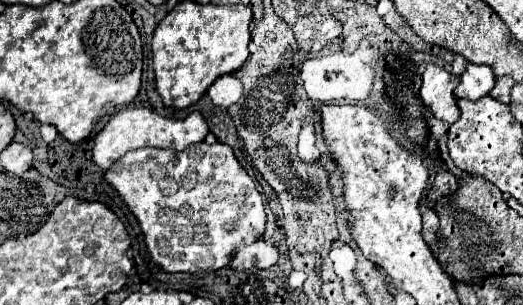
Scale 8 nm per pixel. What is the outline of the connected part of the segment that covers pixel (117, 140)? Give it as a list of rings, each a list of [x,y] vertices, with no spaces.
[[[125,107],[119,113],[115,113],[109,119],[109,123],[95,135],[93,161],[101,169],[109,169],[127,151],[141,147],[175,147],[177,151],[183,151],[191,143],[203,141],[207,133],[209,133],[209,125],[199,111],[193,111],[185,119],[169,119],[169,117],[161,117],[159,113],[147,107]]]

